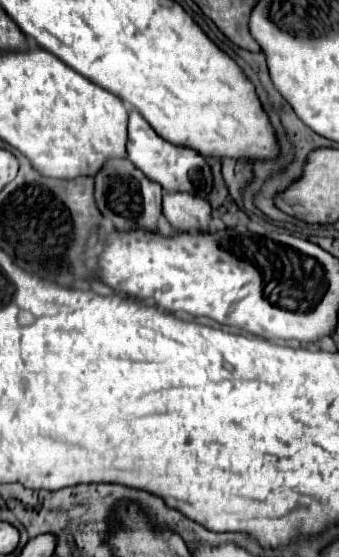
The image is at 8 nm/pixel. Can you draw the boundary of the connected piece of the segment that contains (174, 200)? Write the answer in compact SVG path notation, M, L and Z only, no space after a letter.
M164 193L162 213L170 225L182 229L208 229L210 205L206 199L190 193Z

